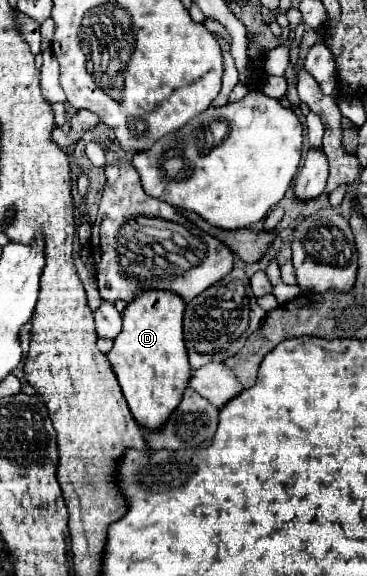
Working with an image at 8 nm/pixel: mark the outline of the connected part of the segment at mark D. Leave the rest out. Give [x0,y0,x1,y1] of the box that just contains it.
[107,290,191,426]

